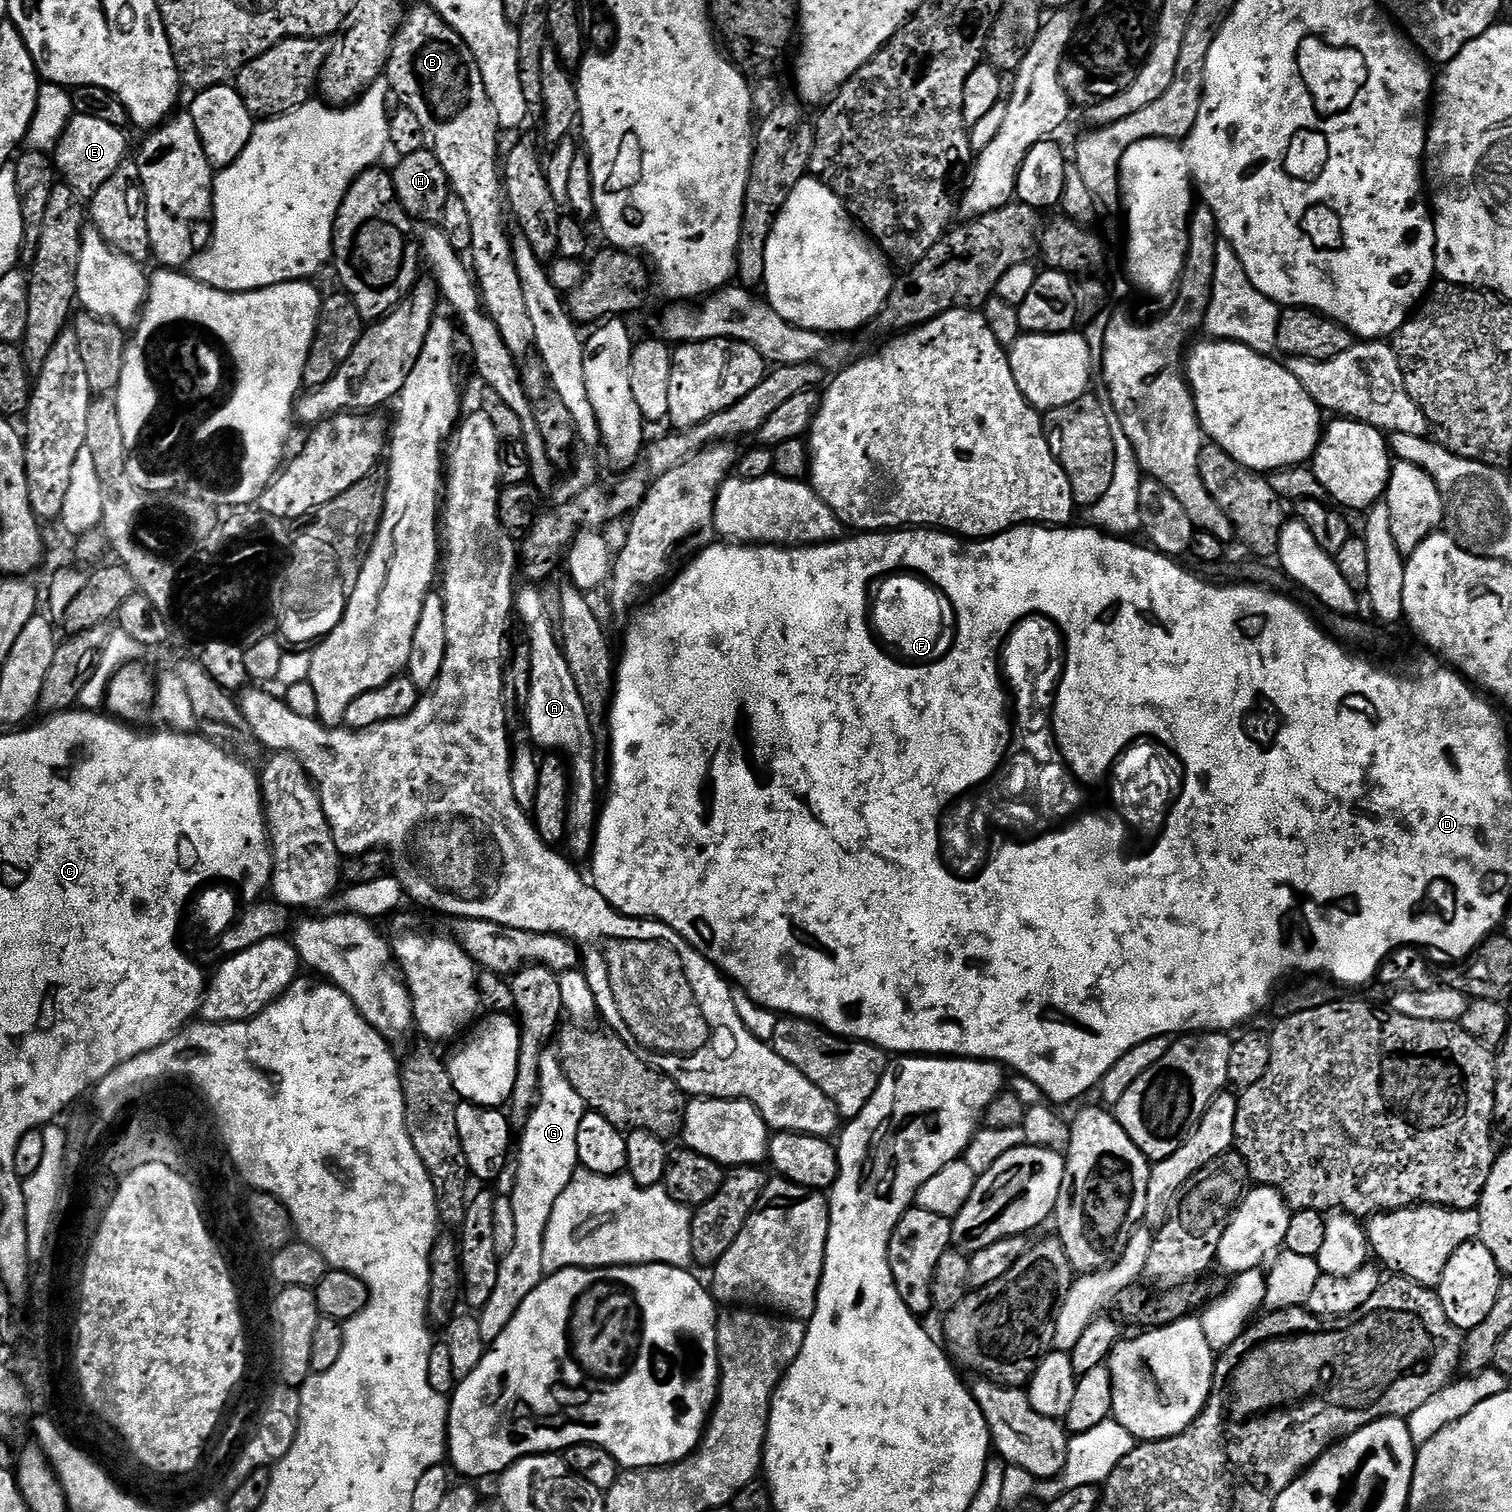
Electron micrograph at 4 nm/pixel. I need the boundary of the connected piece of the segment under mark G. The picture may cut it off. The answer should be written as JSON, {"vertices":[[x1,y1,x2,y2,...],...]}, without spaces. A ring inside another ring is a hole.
{"vertices":[[546,1058,540,1063,540,1099,537,1100,528,1123,523,1127,524,1137,519,1137,520,1161,516,1164,516,1185,510,1189,514,1206,515,1239,514,1250,500,1261,498,1283,494,1295,479,1313,478,1319,485,1342,497,1340,510,1326,510,1318,518,1314,522,1302,544,1281,544,1240,550,1214,554,1214,555,1203,562,1198,570,1178,574,1178,580,1167,578,1158,578,1128,584,1117,584,1099,574,1090,559,1059]]}

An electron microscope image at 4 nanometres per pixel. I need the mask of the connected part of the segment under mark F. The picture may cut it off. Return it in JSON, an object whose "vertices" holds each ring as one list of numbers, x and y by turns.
{"vertices":[[881,578,871,580,868,588,864,588,864,628,868,628,868,641,896,668,936,668,936,664,944,664,960,648,960,608,956,608,956,600,948,596,948,590,931,586,908,588,904,580,907,579]]}

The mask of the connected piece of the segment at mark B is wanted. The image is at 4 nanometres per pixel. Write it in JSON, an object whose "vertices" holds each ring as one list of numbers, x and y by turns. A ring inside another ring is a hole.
{"vertices":[[431,6,416,8,407,13,399,32,392,41,392,53,388,55,386,79,391,91,400,99,405,108,414,110,422,125,424,143,434,153,442,169,448,175,451,191,455,199,466,202,470,214,470,234,472,250,470,268,479,287,483,309,496,324,506,346,517,358,524,355,535,345,534,325,526,310,526,294,522,294,522,278,518,278,518,266,512,253,513,237,504,229,506,220,506,193,502,179,502,148,500,136,502,129,496,120,494,106,487,96,482,70,471,53,470,46,448,25]]}

